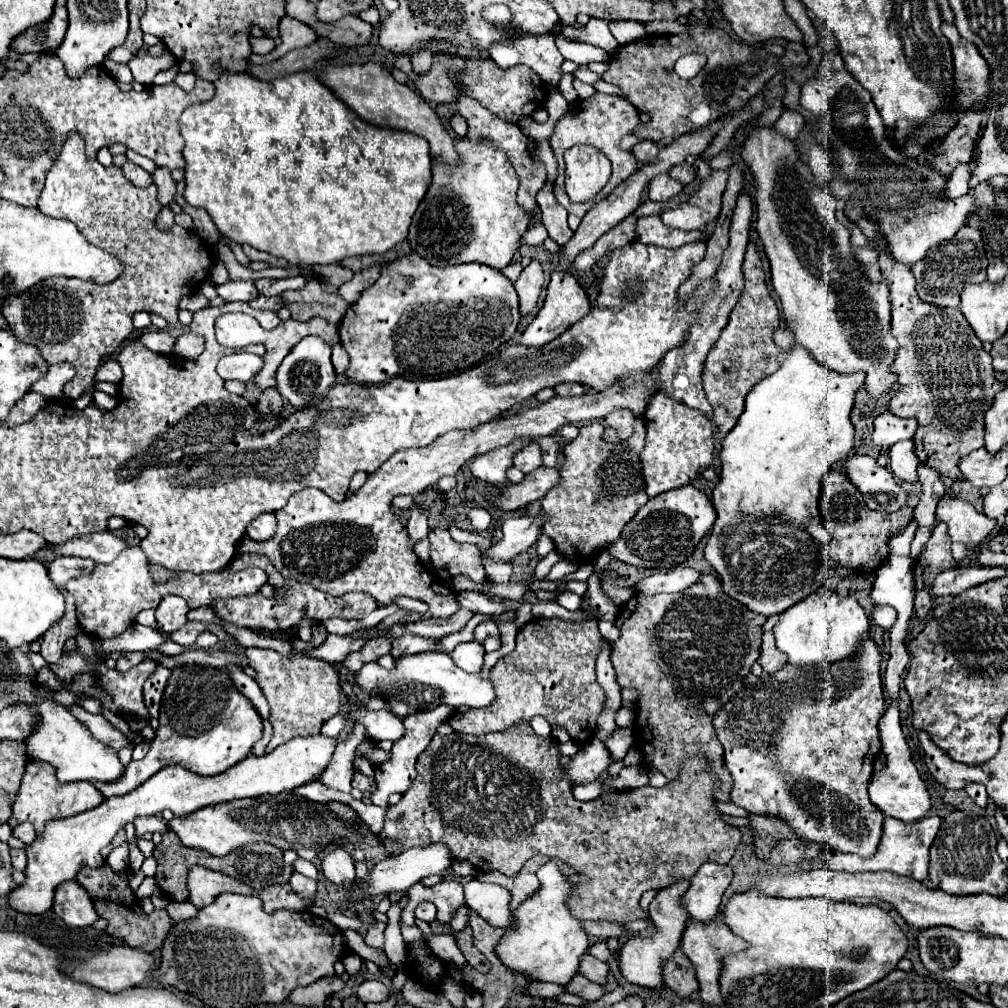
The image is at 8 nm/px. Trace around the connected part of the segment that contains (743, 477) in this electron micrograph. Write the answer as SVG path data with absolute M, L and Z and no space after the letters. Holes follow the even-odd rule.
M794 344L780 356L780 368L758 382L746 396L742 416L722 442L722 474L720 484L712 492L712 504L718 518L708 534L704 556L718 572L724 592L736 596L736 600L758 614L782 614L826 582L826 574L820 574L822 548L828 546L832 536L824 528L818 510L820 490L824 476L836 462L850 456L854 448L850 412L854 408L856 392L864 386L864 378L864 372L838 374L816 362L800 344ZM768 516L772 516L778 526L768 526Z

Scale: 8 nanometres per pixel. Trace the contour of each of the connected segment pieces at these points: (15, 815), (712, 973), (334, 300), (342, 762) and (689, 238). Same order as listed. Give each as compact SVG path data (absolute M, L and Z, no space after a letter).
M30 760L26 764L26 772L20 782L20 792L12 804L12 818L8 820L8 824L16 826L16 824L28 820L34 824L36 834L40 836L44 832L44 824L48 820L74 816L74 814L92 810L102 802L104 802L104 794L100 794L92 782L66 782L66 784L62 784L62 782L58 782L56 768L52 764L40 762L40 760Z
M688 922L684 934L682 934L682 942L680 942L682 952L690 958L690 962L696 968L696 978L700 982L700 996L704 1002L708 1004L722 1004L722 994L720 994L720 972L724 970L724 958L738 954L740 950L748 950L748 942L744 942L742 938L734 936L732 930L722 924L722 922L708 922L708 924L700 924L700 922Z
M310 268L302 272L308 278L308 284L302 290L286 290L282 292L286 308L292 312L292 318L306 322L314 316L326 318L330 324L340 324L344 312L348 310L348 302L340 294L326 292L316 278L312 278Z
M354 722L352 728L348 730L346 740L342 740L336 746L332 762L322 772L322 784L326 784L332 790L340 790L340 792L350 792L352 790L352 776L354 776L352 760L354 760L354 754L358 750L358 746L366 738L368 738L366 728L362 728L358 722Z
M654 215L637 220L636 238L644 240L644 244L662 244L666 248L678 248L692 242L706 242L708 234L704 230L692 230L692 232L670 230L661 222L659 216Z

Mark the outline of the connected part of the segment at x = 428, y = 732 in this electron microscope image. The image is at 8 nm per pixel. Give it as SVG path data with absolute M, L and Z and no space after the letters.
M442 704L442 706L434 708L434 710L416 712L416 714L410 714L410 716L406 716L406 718L402 718L404 730L406 730L404 736L394 742L392 752L390 752L390 760L386 760L384 764L376 766L376 770L374 770L374 772L376 772L374 776L376 776L376 780L378 780L378 790L372 794L372 802L374 802L374 804L378 804L378 806L388 806L386 800L388 800L388 796L390 796L392 792L406 792L406 788L408 788L408 786L414 782L414 778L416 778L416 758L428 748L428 744L430 744L432 736L436 734L438 726L444 724L452 714L454 714L454 708Z

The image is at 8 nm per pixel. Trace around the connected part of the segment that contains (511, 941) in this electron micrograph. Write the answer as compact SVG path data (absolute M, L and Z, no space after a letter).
M554 862L540 866L538 878L540 888L532 898L524 900L516 908L518 920L514 924L514 930L502 938L502 942L496 946L496 954L500 954L500 960L514 972L524 972L532 980L566 986L570 978L578 972L580 956L592 944L590 936L582 926L582 920L574 918L568 908L568 900L578 896L580 884L570 882Z

